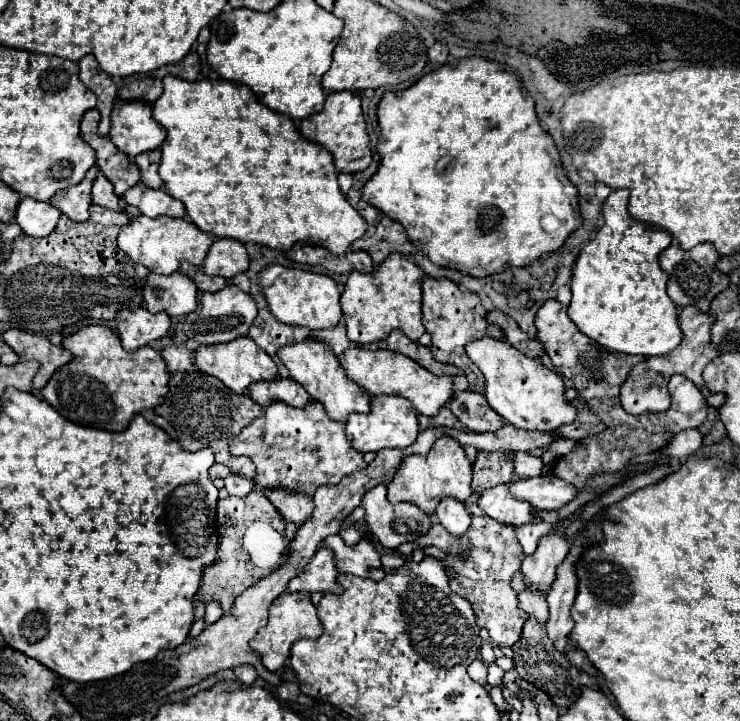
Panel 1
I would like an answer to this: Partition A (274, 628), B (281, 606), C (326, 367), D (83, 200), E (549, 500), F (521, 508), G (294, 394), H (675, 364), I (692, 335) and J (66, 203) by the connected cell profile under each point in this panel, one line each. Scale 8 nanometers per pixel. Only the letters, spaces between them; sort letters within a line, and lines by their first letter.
A B
C
D J
E
F
G
H I

